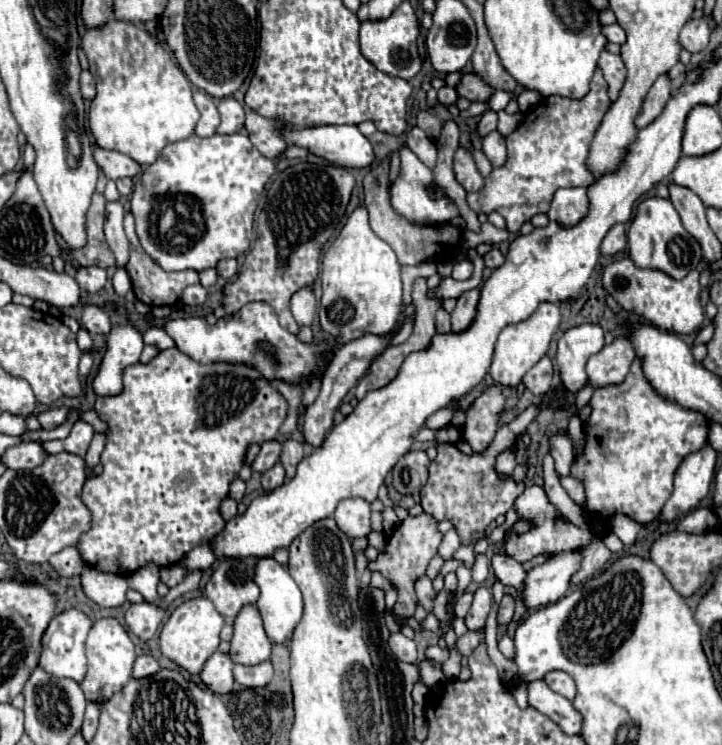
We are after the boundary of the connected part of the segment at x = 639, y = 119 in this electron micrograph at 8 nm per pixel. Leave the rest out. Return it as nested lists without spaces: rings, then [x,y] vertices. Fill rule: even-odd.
[[[662,74],[652,84],[652,88],[648,90],[648,94],[646,94],[644,102],[642,102],[642,108],[640,108],[638,116],[636,116],[636,128],[648,126],[664,110],[668,98],[670,98],[670,92],[672,92],[672,82],[668,80],[668,76]]]

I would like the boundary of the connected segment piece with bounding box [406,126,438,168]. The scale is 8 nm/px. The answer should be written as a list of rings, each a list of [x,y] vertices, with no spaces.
[[[414,126],[408,134],[406,134],[406,146],[428,166],[428,168],[434,168],[436,166],[436,156],[438,156],[438,150],[436,150],[436,144],[426,136],[424,130],[420,130],[418,126]]]

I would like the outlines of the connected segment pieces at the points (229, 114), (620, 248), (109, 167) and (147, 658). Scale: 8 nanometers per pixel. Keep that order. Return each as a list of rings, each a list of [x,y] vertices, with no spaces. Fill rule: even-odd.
[[[222,98],[218,104],[218,112],[222,116],[218,134],[236,134],[236,132],[244,130],[244,108],[238,100]]]
[[[616,224],[604,236],[604,240],[600,244],[600,254],[602,256],[616,256],[616,254],[624,252],[624,248],[626,248],[626,228],[624,228],[624,224]]]
[[[94,148],[94,158],[96,158],[96,164],[104,170],[104,174],[110,180],[118,180],[124,176],[136,176],[142,172],[142,166],[138,162],[134,162],[130,156],[114,152],[114,150]]]
[[[144,654],[144,656],[138,656],[136,662],[134,662],[134,672],[132,676],[134,678],[144,678],[144,676],[152,676],[160,670],[158,662],[150,656],[150,654]]]

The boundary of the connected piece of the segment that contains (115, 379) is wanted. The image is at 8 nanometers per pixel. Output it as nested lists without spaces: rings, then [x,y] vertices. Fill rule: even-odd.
[[[112,324],[112,330],[106,338],[106,352],[98,374],[92,382],[92,388],[98,396],[116,396],[122,388],[122,372],[126,366],[132,366],[140,360],[144,342],[142,332],[134,324]]]

